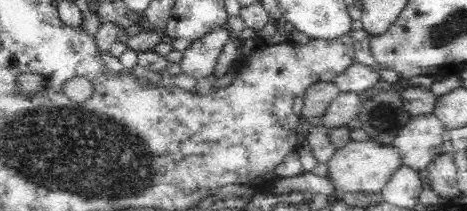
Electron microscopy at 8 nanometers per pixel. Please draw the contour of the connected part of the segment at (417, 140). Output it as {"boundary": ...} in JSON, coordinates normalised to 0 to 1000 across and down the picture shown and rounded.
{"boundary":[[[931,545],[882,550],[839,673],[861,777],[891,806],[914,801],[923,763],[951,725],[953,611],[949,578]]]}

